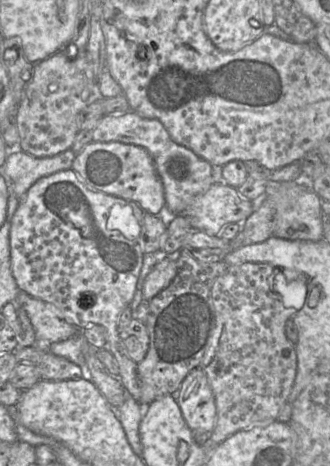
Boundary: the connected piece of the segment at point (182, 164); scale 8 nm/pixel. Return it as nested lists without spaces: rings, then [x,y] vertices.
[[[129,110],[123,114],[105,114],[92,131],[92,141],[119,141],[143,147],[152,157],[164,187],[165,206],[180,215],[213,183],[213,166],[192,150],[172,140],[163,124]]]

